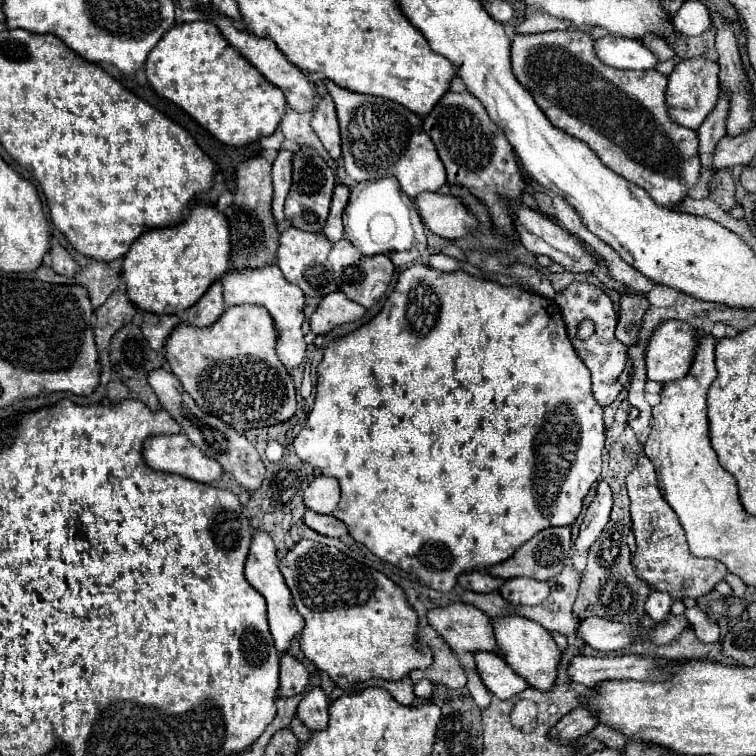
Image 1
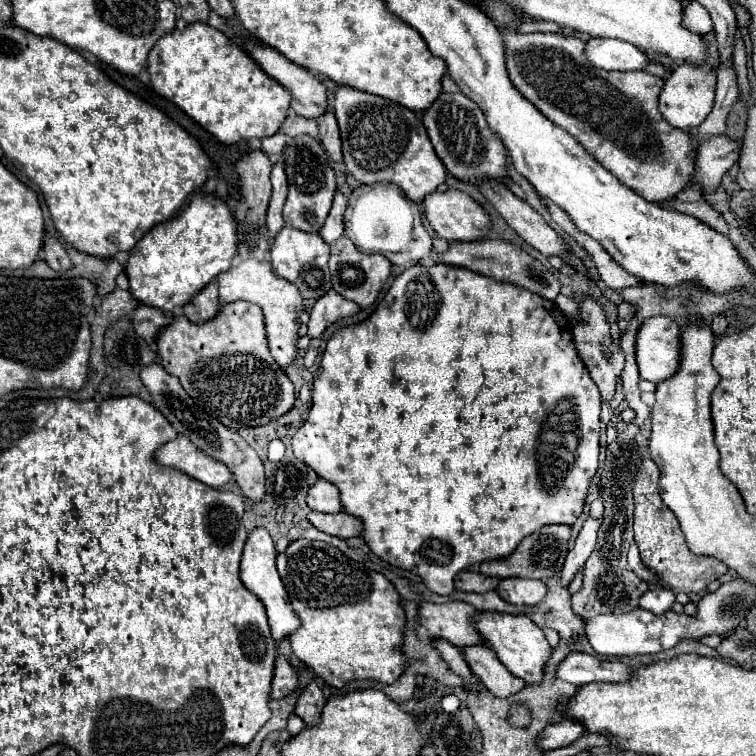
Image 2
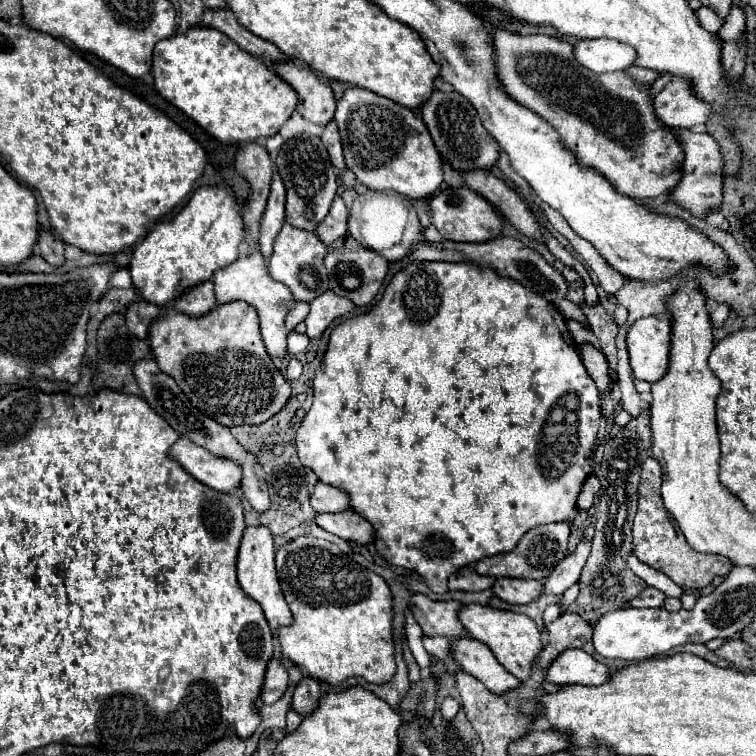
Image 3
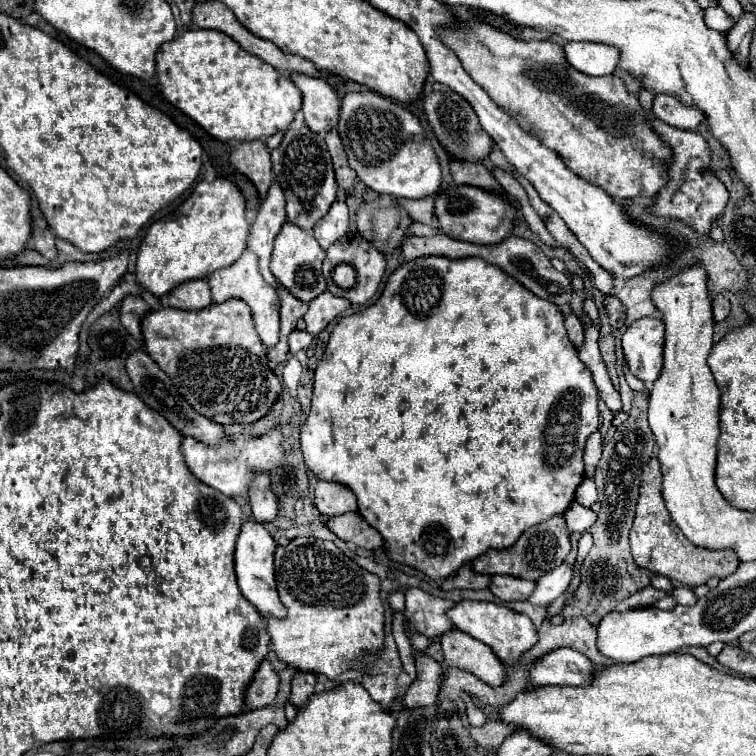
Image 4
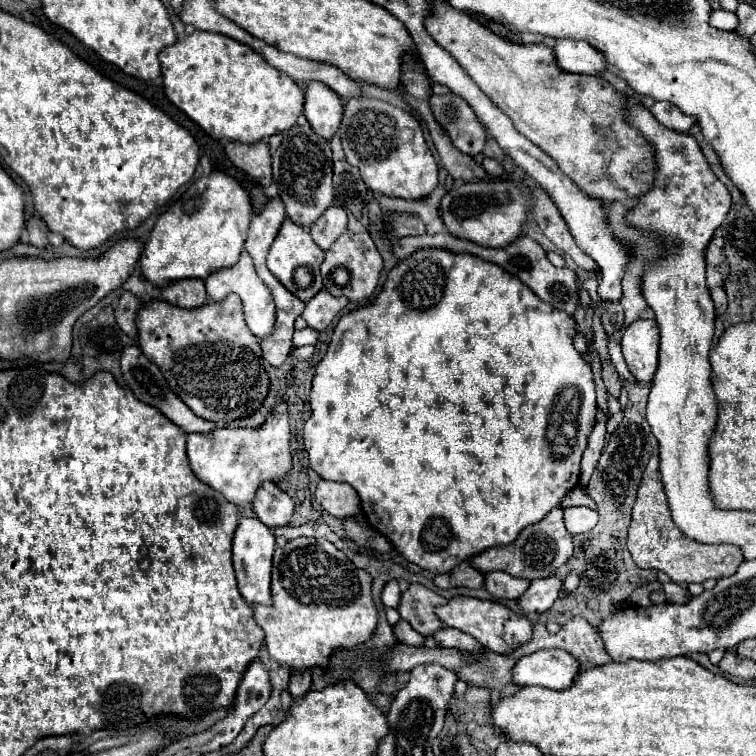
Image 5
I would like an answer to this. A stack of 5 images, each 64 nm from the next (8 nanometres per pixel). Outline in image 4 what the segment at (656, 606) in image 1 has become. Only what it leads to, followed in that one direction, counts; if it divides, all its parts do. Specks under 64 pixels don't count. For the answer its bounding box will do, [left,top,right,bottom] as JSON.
[618,586,666,610]

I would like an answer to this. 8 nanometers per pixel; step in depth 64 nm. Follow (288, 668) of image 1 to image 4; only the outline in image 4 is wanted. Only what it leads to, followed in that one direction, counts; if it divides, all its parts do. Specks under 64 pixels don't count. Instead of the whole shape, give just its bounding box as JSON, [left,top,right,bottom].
[246,660,280,708]

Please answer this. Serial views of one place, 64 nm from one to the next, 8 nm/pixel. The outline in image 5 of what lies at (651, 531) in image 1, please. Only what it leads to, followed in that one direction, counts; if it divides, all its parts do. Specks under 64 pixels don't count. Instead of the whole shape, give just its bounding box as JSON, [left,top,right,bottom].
[628,456,744,584]

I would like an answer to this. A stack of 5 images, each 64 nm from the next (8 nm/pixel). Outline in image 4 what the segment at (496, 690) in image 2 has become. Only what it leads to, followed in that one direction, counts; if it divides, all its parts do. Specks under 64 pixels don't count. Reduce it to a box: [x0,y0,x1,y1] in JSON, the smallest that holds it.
[440,630,508,686]

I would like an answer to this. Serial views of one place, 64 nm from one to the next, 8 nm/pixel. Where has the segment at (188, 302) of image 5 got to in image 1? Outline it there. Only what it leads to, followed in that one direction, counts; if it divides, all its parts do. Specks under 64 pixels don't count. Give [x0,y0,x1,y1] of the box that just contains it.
[186,280,226,328]

